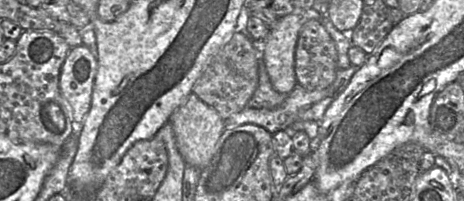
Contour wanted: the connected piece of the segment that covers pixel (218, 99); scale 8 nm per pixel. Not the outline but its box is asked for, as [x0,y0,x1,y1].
[192,31,258,119]

